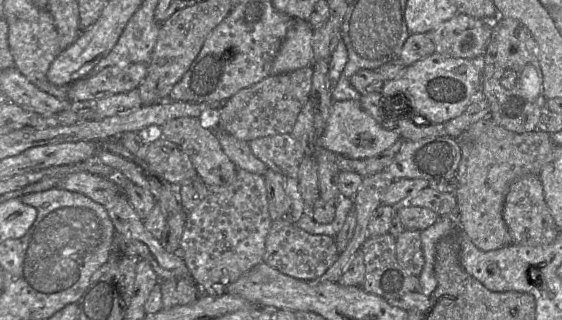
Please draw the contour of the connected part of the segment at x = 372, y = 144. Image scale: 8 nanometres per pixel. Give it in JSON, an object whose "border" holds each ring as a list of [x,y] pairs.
{"border":[[[359,100],[333,101],[325,128],[319,137],[315,135],[315,146],[352,159],[367,159],[392,146],[399,138],[394,131],[384,129],[365,111]]]}

